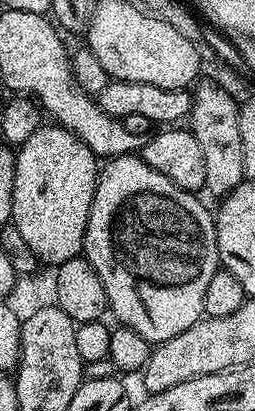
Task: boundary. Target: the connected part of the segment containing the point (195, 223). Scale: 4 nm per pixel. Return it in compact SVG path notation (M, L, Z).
M127 154L107 159L101 165L98 174L96 194L92 198L92 206L88 214L84 255L86 261L96 270L96 274L100 274L100 282L104 282L104 290L108 294L108 302L110 303L109 311L112 316L114 312L115 318L118 319L117 323L136 330L136 334L140 334L145 340L149 340L151 345L162 344L168 338L176 338L176 334L188 330L188 326L192 326L197 320L203 319L202 307L204 306L204 294L208 291L208 281L211 280L212 274L216 274L220 270L214 216L211 209L209 212L198 199L199 197L195 193L185 192L183 188L176 186L176 182L164 178L164 174L160 174L160 170L152 170L152 166L148 166L148 162L144 162L141 155L138 154Z

